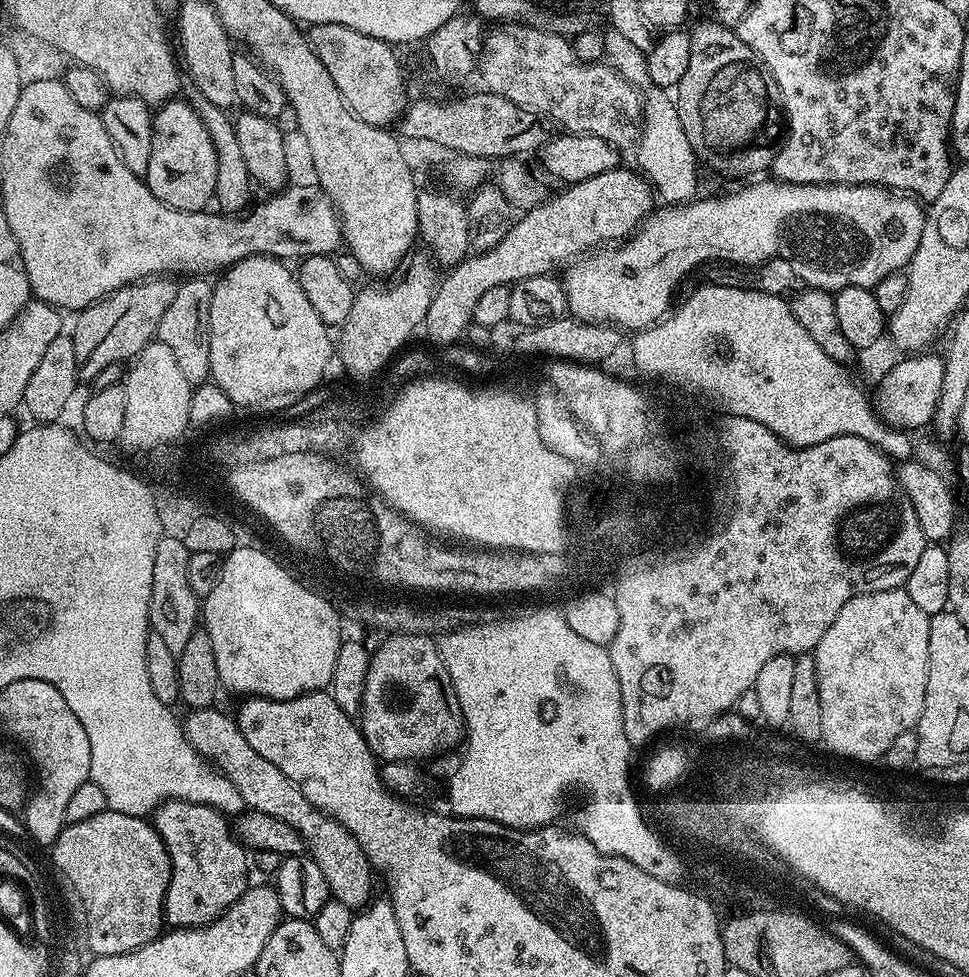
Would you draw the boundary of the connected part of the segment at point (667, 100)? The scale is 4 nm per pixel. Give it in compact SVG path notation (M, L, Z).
M651 89L644 98L644 118L634 151L639 171L648 177L657 193L662 192L667 205L691 203L697 195L698 161L690 146L689 138L678 118L677 108L671 97L661 89Z

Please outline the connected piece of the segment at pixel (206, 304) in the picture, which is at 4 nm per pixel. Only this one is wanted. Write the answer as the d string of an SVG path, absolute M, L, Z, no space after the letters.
M188 278L185 284L181 283L174 294L174 302L170 302L166 314L162 314L162 322L158 326L156 336L159 343L164 344L174 354L174 362L178 362L178 370L182 370L182 378L195 386L205 383L211 377L210 370L210 302L212 301L211 283L207 284L204 278Z

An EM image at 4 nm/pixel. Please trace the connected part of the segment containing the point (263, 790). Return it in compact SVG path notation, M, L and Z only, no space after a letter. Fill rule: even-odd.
M216 706L193 708L187 713L188 717L183 717L184 736L190 746L209 764L223 772L226 778L230 778L230 782L234 782L238 794L242 794L245 805L251 811L270 814L298 830L298 834L304 839L307 855L318 862L318 870L322 870L326 878L331 899L342 902L353 910L365 907L374 896L374 869L360 843L350 834L350 830L346 830L346 826L342 826L325 812L319 812L308 801L306 794L302 794L302 790L298 790L294 782L290 782L290 778L286 778L286 774L282 774L282 770L274 766L274 762L266 762L266 758L262 758L258 750L253 750L235 719L218 709Z

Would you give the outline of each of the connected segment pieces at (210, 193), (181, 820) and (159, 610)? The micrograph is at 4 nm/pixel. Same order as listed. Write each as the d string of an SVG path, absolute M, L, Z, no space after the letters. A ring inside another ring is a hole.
M173 98L159 105L152 117L152 145L146 183L166 206L179 212L202 212L213 203L218 182L218 154L202 118L183 98Z
M165 800L155 809L154 827L168 851L172 873L164 895L164 919L172 928L201 928L214 922L250 886L250 856L240 843L229 817L205 804L189 800Z
M161 535L158 550L154 550L154 578L150 590L148 622L151 631L158 633L176 657L182 654L183 648L186 647L186 641L190 639L190 634L194 634L202 616L201 597L194 594L186 575L191 557L192 553L189 552L179 535Z

